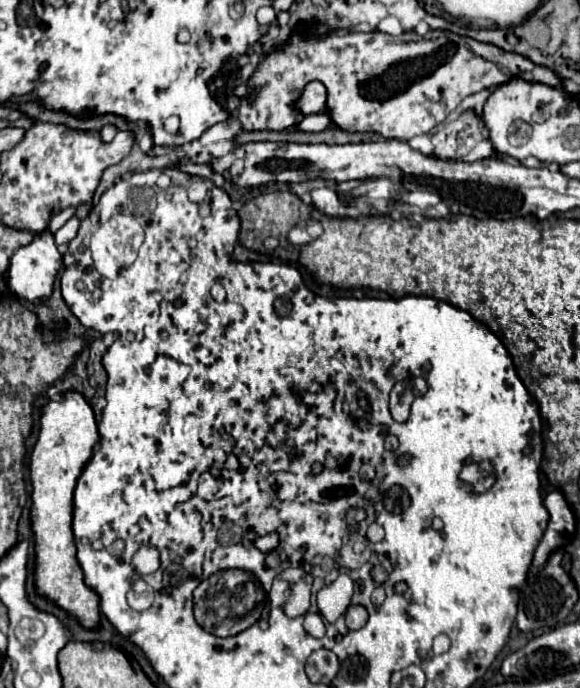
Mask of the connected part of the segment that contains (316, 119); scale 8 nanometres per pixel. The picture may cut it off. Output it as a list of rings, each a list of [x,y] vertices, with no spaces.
[[[309,114],[303,118],[303,122],[299,126],[291,126],[291,130],[303,130],[303,132],[323,132],[331,128],[331,120],[327,118],[327,114]]]

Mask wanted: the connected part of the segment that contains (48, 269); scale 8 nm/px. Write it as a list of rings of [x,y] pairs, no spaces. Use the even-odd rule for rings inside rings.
[[[45,230],[45,232],[37,234],[27,246],[21,246],[19,250],[15,250],[3,280],[5,280],[11,294],[25,298],[25,300],[31,300],[31,302],[41,302],[43,298],[47,298],[51,294],[55,276],[61,266],[63,266],[63,256],[59,254],[59,250],[53,242],[53,234],[49,230]]]

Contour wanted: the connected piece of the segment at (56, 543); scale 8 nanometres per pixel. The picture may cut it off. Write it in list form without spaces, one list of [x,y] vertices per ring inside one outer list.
[[[77,392],[63,394],[63,402],[49,402],[43,408],[39,440],[31,452],[31,530],[35,540],[35,588],[39,596],[49,598],[55,606],[75,620],[101,620],[99,596],[83,580],[73,544],[73,490],[85,464],[99,442],[98,425],[89,402]]]

